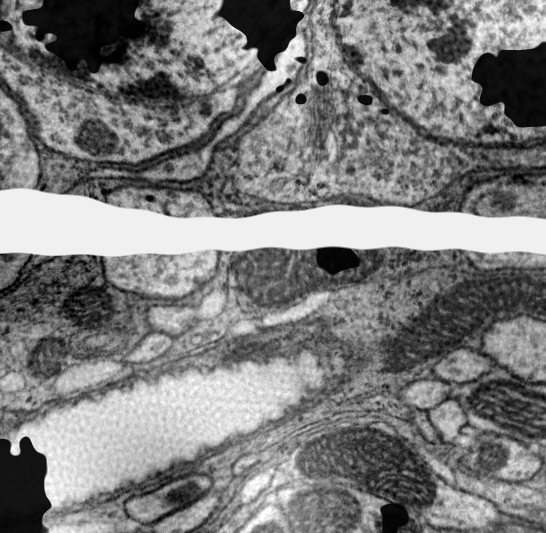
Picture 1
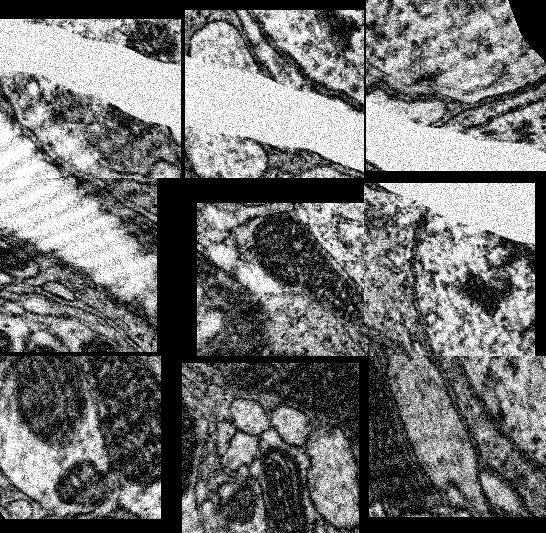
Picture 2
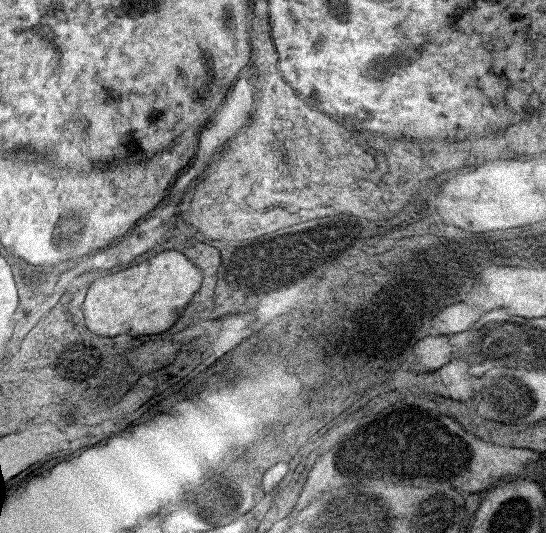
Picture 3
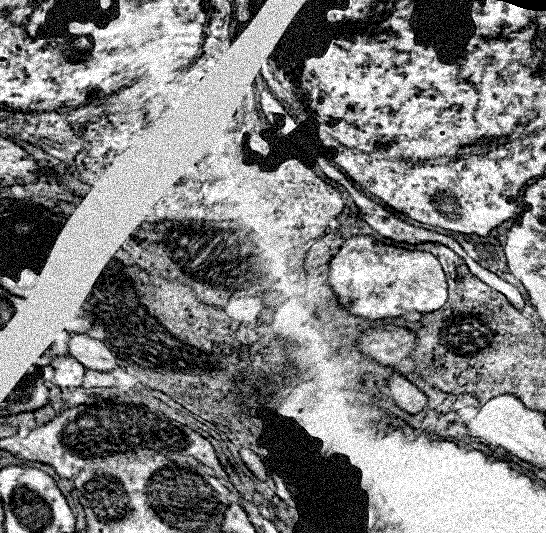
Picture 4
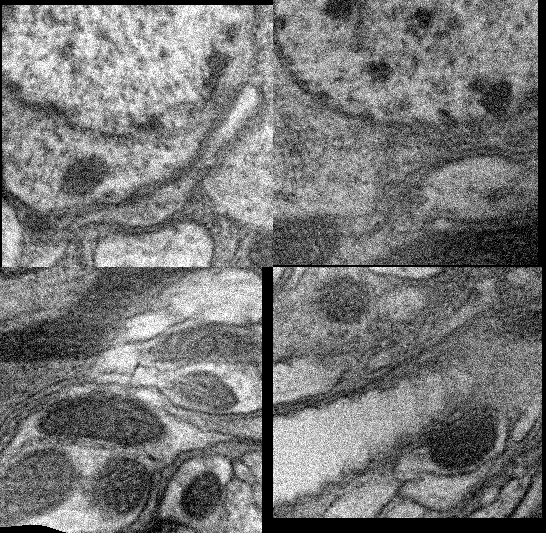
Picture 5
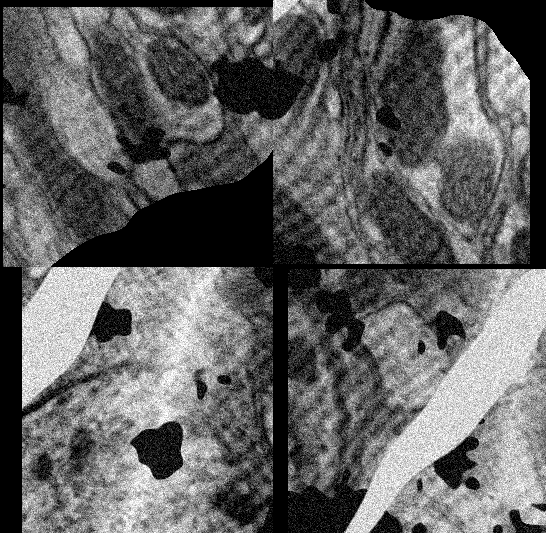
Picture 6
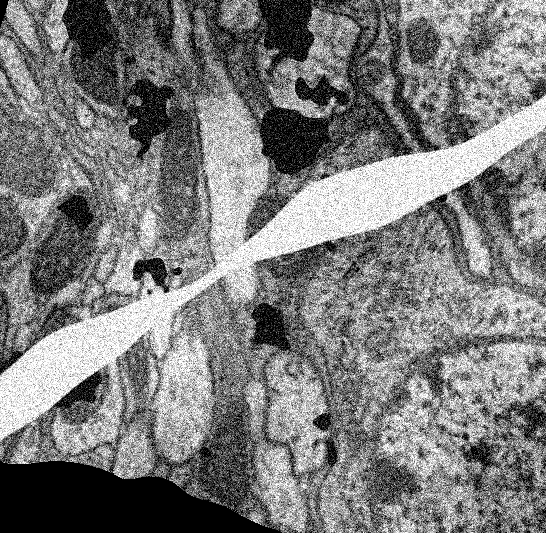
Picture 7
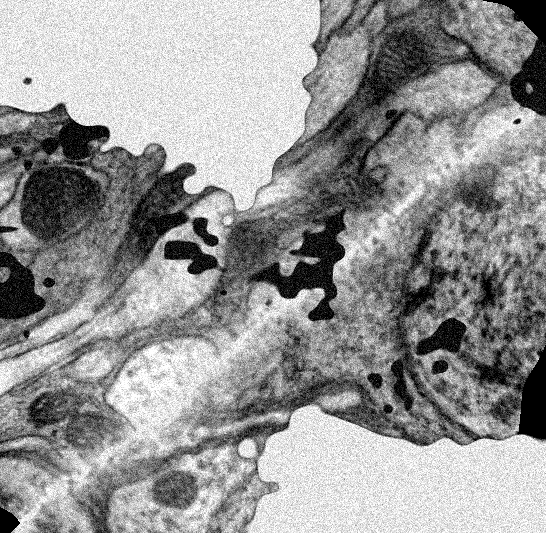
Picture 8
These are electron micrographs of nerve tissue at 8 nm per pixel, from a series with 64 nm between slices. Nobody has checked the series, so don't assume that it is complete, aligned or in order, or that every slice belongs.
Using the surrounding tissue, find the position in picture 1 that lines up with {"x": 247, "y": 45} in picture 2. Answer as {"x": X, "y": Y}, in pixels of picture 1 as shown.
{"x": 136, "y": 186}

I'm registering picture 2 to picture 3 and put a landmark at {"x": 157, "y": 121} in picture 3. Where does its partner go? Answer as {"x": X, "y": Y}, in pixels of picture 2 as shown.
{"x": 375, "y": 35}

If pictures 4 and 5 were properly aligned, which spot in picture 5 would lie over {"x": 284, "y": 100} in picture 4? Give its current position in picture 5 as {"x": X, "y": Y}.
{"x": 236, "y": 93}

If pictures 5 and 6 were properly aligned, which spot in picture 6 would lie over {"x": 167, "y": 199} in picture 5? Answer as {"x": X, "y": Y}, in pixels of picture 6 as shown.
{"x": 360, "y": 404}

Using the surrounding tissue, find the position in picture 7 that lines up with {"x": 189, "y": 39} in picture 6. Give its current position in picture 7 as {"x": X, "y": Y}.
{"x": 39, "y": 320}

